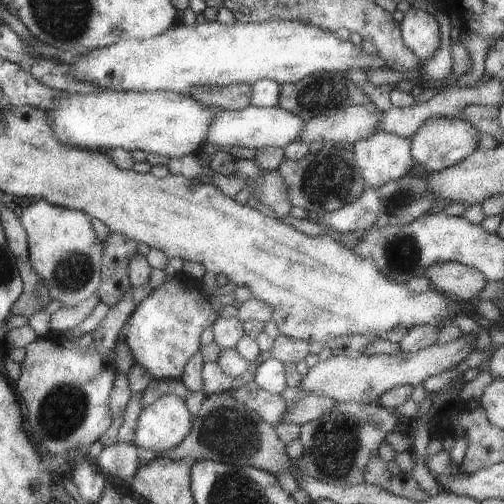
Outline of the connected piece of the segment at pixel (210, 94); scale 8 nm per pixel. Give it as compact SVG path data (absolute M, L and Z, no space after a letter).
M249 84L204 85L192 88L188 94L202 104L219 109L239 111L250 106L252 89Z

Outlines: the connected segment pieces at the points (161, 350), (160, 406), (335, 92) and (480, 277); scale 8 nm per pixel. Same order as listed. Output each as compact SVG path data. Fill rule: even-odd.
M179 274L168 278L160 284L140 302L129 316L126 323L126 336L124 342L128 344L135 364L142 366L148 372L151 379L173 378L181 380L184 374L184 365L196 354L201 352L202 340L206 340L206 332L214 326L219 317L219 311L215 311L214 305L206 300L205 293L201 291L198 280L190 276Z
M164 394L149 406L142 407L137 418L134 444L152 452L167 452L180 444L192 431L194 418L190 415L184 401L173 394Z
M321 72L318 75L308 75L297 83L282 83L279 105L294 114L300 115L305 121L333 114L342 107L372 103L360 86L352 82L352 76L337 72Z
M462 263L431 264L425 276L430 279L432 288L460 302L477 298L489 281L481 269Z

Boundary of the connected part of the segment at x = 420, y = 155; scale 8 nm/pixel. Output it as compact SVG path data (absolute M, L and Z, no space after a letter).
M461 116L430 119L411 136L412 156L417 166L424 167L428 171L441 171L461 163L474 152L475 148L478 150L479 133L480 130Z

